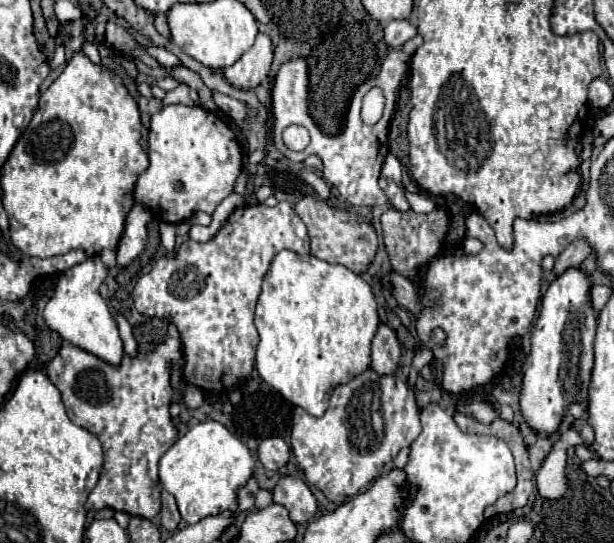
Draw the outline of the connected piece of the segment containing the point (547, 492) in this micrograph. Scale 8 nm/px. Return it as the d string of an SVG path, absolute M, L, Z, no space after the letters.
M567 429L561 433L559 441L553 443L551 453L545 457L539 473L537 473L537 489L543 499L561 499L567 495L565 465L567 465L567 449L581 445L581 437L575 429Z

